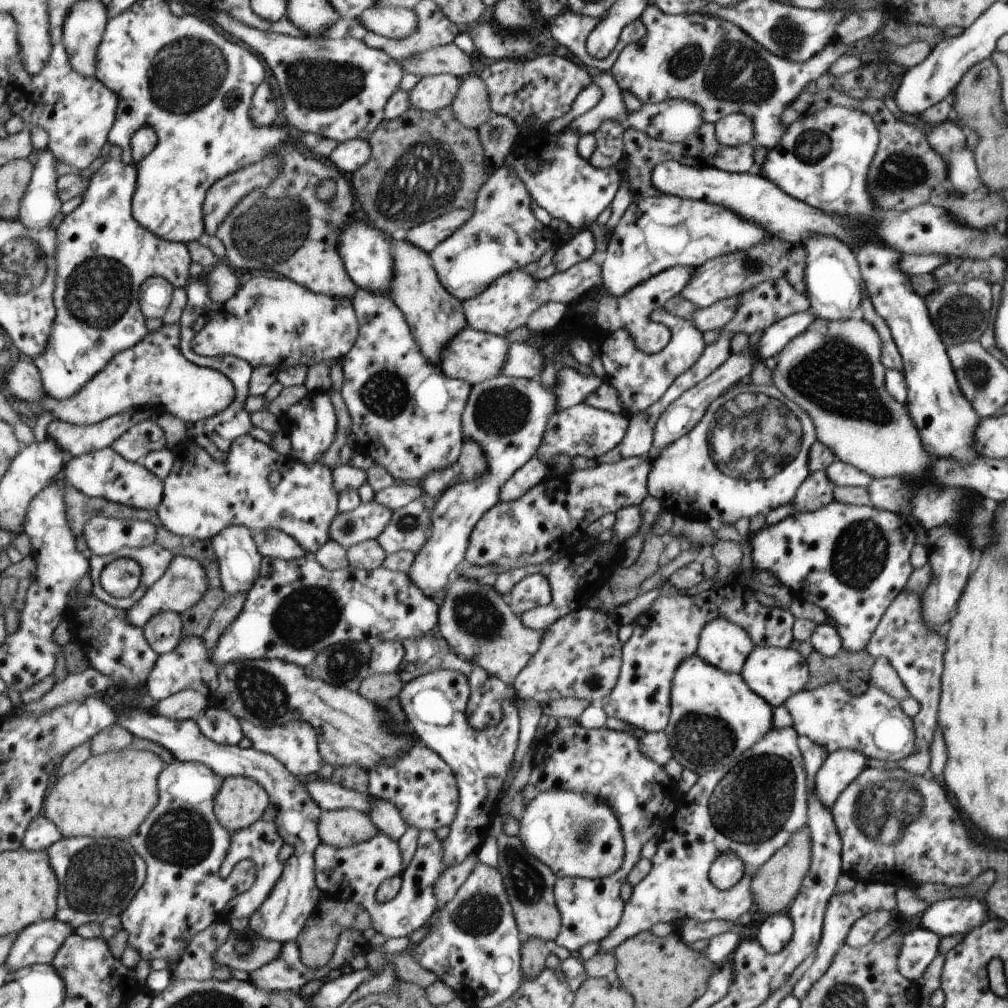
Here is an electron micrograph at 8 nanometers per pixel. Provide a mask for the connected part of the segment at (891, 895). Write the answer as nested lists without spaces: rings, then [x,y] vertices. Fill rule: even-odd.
[[[856,882],[853,890],[849,890],[849,892],[833,891],[833,896],[829,898],[825,914],[823,915],[821,938],[817,943],[817,948],[815,948],[812,958],[800,970],[798,976],[795,977],[795,982],[791,988],[791,994],[797,1000],[803,1000],[809,988],[813,986],[813,982],[827,970],[827,966],[831,964],[835,952],[843,946],[849,928],[857,919],[874,910],[885,910],[885,912],[895,910],[896,888],[897,886],[894,887],[889,882],[887,884],[880,882]]]

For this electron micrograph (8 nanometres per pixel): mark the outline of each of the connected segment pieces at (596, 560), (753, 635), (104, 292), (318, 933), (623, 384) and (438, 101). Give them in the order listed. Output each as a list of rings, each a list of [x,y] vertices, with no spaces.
[[[628,506],[619,509],[618,512],[614,512],[614,515],[615,522],[611,530],[614,530],[613,534],[615,534],[615,537],[611,541],[604,541],[597,550],[586,552],[582,557],[578,554],[568,552],[557,562],[547,561],[536,565],[525,565],[504,571],[497,575],[497,579],[492,586],[504,599],[509,595],[513,585],[524,576],[531,573],[539,573],[548,580],[550,588],[549,604],[526,610],[519,616],[521,622],[524,623],[526,627],[529,627],[529,630],[543,630],[556,620],[559,620],[559,618],[563,618],[563,616],[569,614],[570,610],[587,607],[589,601],[595,597],[597,589],[601,588],[603,584],[607,584],[607,578],[612,576],[617,569],[621,568],[621,562],[623,562],[623,558],[625,558],[625,540],[637,534],[637,530],[639,530],[639,526],[641,526],[641,512],[639,512],[637,506]]]
[[[665,581],[657,598],[645,612],[637,615],[632,624],[631,636],[622,643],[620,668],[615,686],[599,702],[609,718],[621,720],[628,726],[639,728],[645,733],[656,733],[667,726],[671,680],[677,666],[685,658],[696,654],[701,630],[715,618],[725,618],[747,632],[753,646],[781,646],[791,644],[793,617],[787,609],[763,606],[753,596],[749,587],[734,583],[711,585],[702,592],[681,596],[669,582]]]
[[[109,158],[89,179],[90,185],[84,194],[83,204],[66,215],[57,228],[57,318],[45,354],[32,359],[41,372],[46,394],[55,400],[73,398],[119,352],[137,346],[149,334],[147,319],[140,304],[141,288],[148,278],[161,276],[177,288],[185,288],[189,284],[189,268],[194,260],[187,246],[159,238],[133,218],[137,182],[138,170],[133,163]]]
[[[327,898],[325,902],[318,904],[315,912],[305,924],[305,930],[297,939],[304,963],[314,969],[327,966],[333,958],[333,952],[335,952],[335,946],[337,946],[337,940],[339,940],[341,932],[351,928],[355,930],[373,928],[371,920],[369,920],[369,914],[359,904],[353,904],[351,900],[341,901],[335,898]]]
[[[663,308],[655,309],[651,318],[653,322],[666,326],[670,332],[669,342],[657,354],[643,354],[641,350],[637,350],[634,338],[625,330],[602,335],[597,353],[605,372],[603,382],[615,389],[623,412],[628,416],[643,413],[645,408],[659,400],[671,382],[695,364],[705,348],[701,334],[695,330],[691,320],[673,316]]]
[[[439,74],[420,77],[420,79],[407,91],[409,104],[419,110],[435,112],[452,104],[457,96],[462,78]]]

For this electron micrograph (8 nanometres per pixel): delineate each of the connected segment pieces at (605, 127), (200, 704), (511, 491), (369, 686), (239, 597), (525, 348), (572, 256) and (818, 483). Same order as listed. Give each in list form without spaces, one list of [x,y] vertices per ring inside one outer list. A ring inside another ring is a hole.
[[[607,120],[597,130],[592,132],[595,136],[595,146],[588,161],[598,169],[615,168],[622,157],[622,136],[624,128],[619,122]]]
[[[187,689],[157,704],[157,714],[175,720],[196,720],[207,709],[208,698],[195,689]]]
[[[533,456],[525,462],[520,469],[517,469],[510,478],[507,478],[501,486],[500,498],[497,502],[511,502],[525,494],[529,488],[537,486],[545,478],[548,468]]]
[[[395,673],[375,674],[365,677],[358,686],[358,693],[374,705],[393,700],[404,688],[400,675]]]
[[[235,594],[235,596],[230,596],[224,602],[224,605],[216,612],[216,616],[212,620],[212,624],[205,632],[204,645],[207,647],[210,656],[213,656],[213,650],[217,648],[221,636],[225,634],[225,631],[235,619],[241,614],[245,606],[248,594]]]
[[[527,341],[512,343],[509,344],[507,358],[501,364],[499,375],[536,381],[541,372],[541,364],[543,364],[543,354],[537,344]]]
[[[587,229],[577,231],[567,242],[557,247],[551,263],[555,267],[555,272],[565,272],[578,262],[589,259],[593,254],[595,243],[593,234]]]
[[[825,470],[810,472],[790,504],[794,512],[813,512],[833,500],[833,488],[835,486],[827,480]]]

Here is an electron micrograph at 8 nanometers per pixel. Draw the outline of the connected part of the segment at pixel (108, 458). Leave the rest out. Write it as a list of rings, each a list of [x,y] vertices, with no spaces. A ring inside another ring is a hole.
[[[112,446],[72,457],[65,462],[62,472],[65,483],[73,484],[73,488],[83,492],[85,496],[105,498],[117,504],[149,510],[157,509],[164,501],[164,481],[140,462],[123,458]]]

